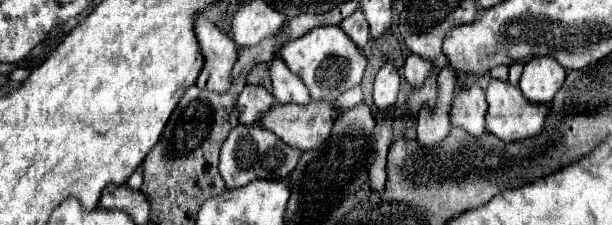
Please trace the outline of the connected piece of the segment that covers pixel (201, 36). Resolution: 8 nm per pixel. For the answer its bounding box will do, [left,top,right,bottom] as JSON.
[194,16,238,92]

